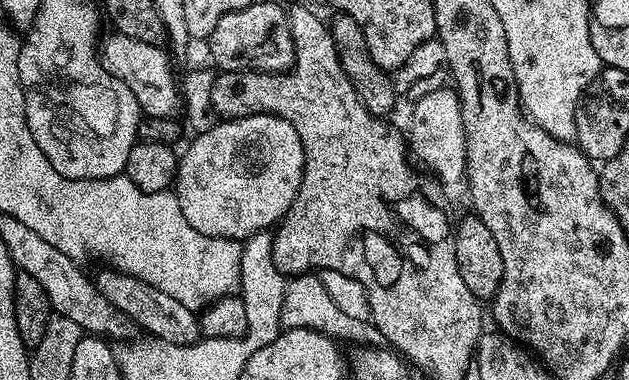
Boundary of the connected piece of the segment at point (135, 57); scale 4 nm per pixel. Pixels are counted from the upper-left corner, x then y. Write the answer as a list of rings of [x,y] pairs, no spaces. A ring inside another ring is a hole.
[[[117,31],[111,34],[100,45],[103,67],[116,79],[123,81],[132,95],[136,95],[138,108],[145,116],[174,117],[180,109],[180,85],[176,77],[174,81],[174,69],[170,66],[171,58],[167,50],[152,43],[140,43],[140,39],[128,39],[128,35]]]

